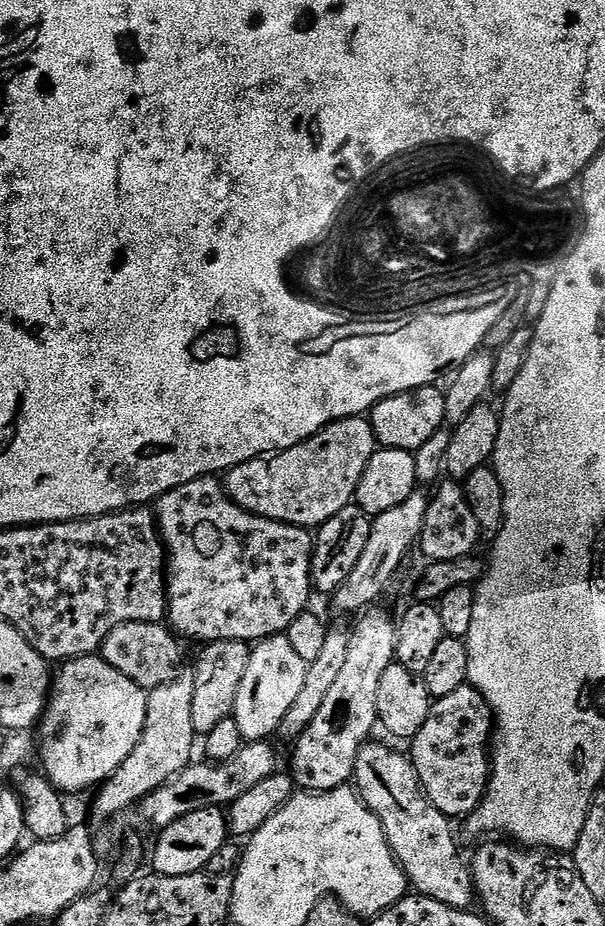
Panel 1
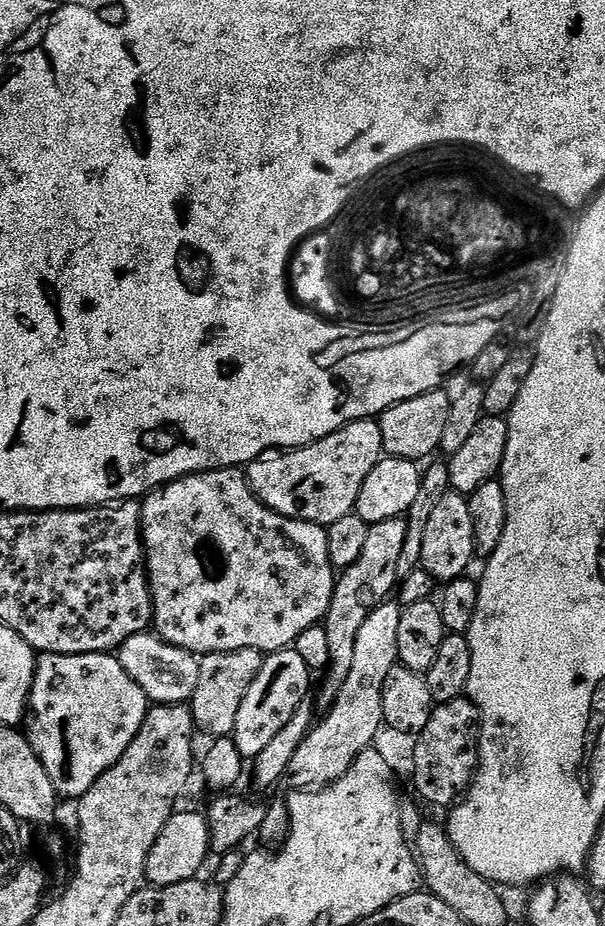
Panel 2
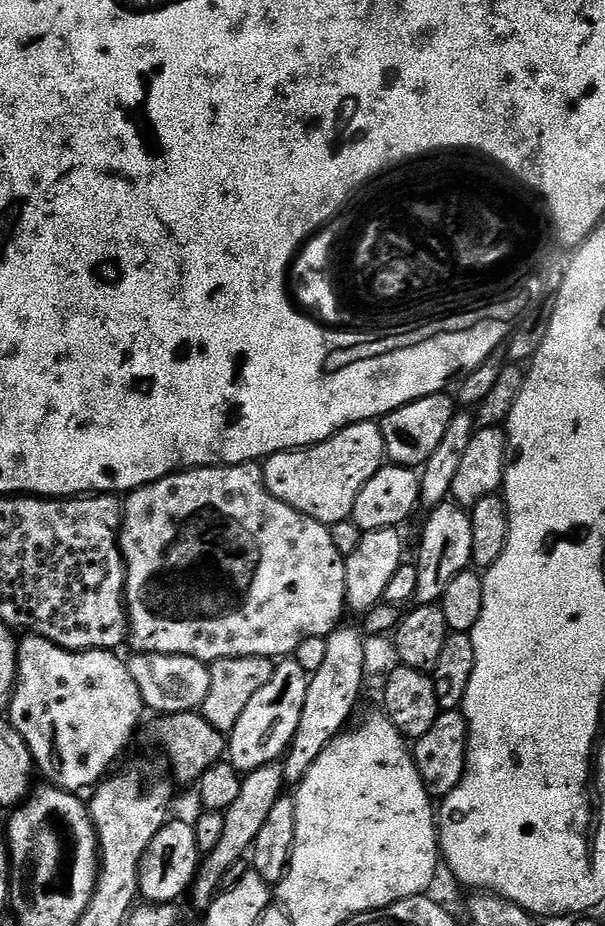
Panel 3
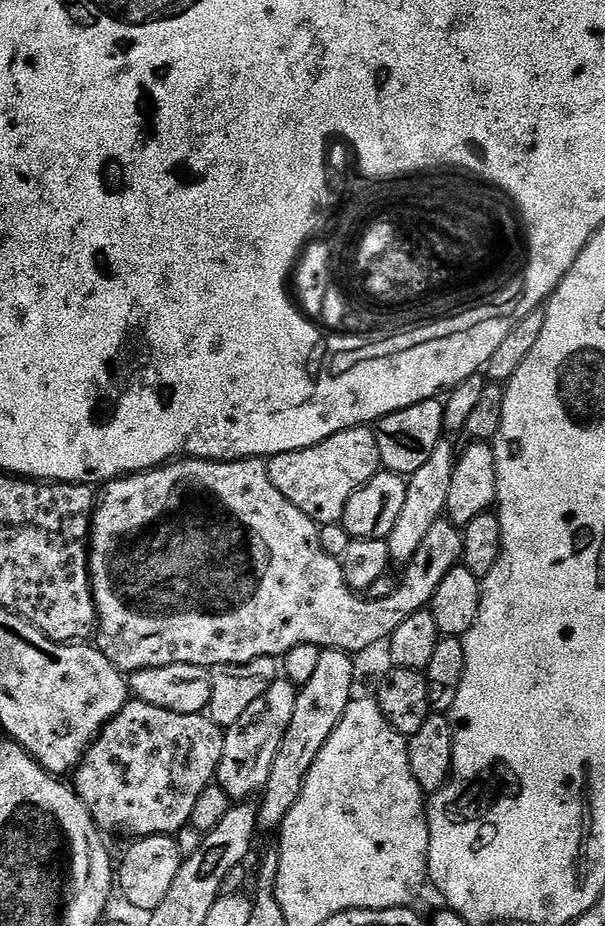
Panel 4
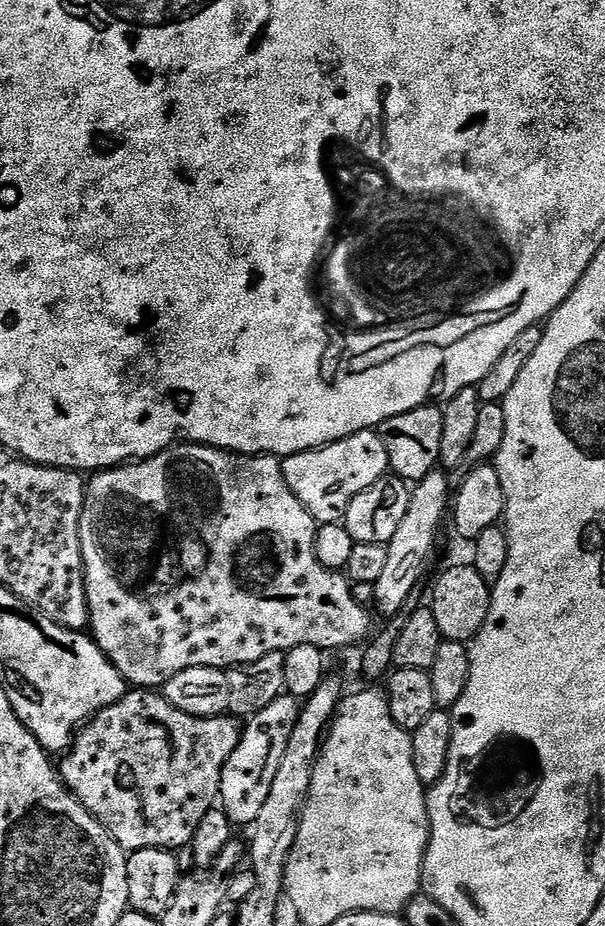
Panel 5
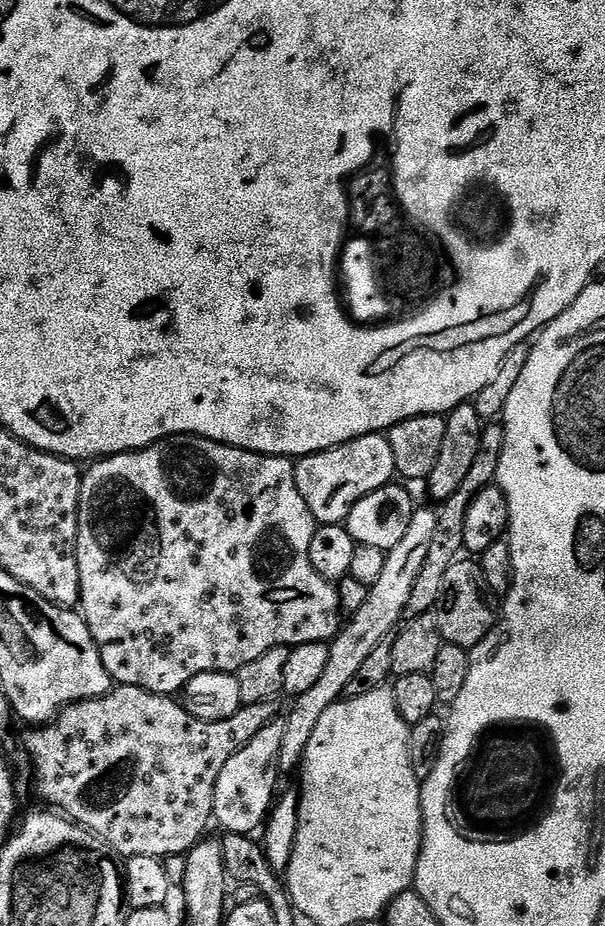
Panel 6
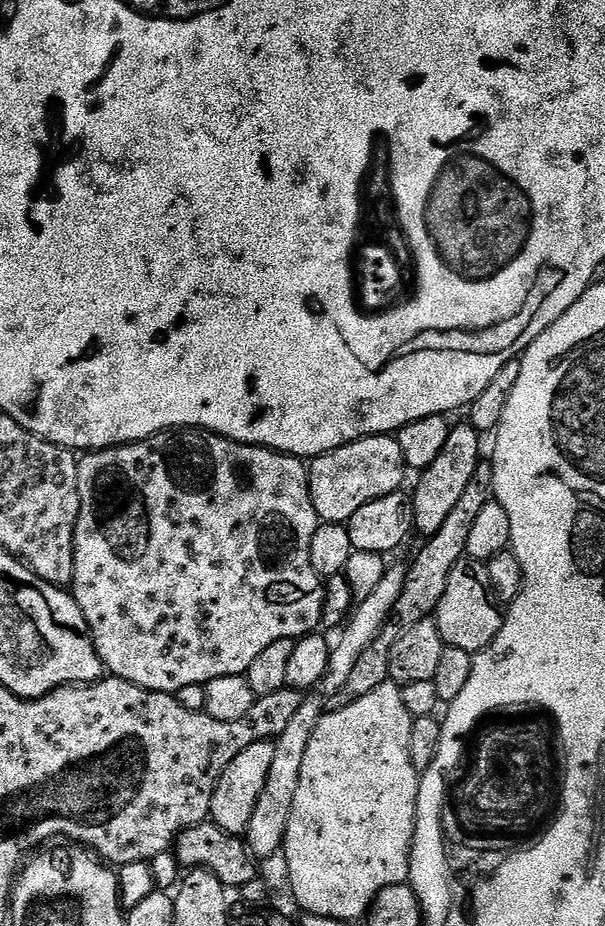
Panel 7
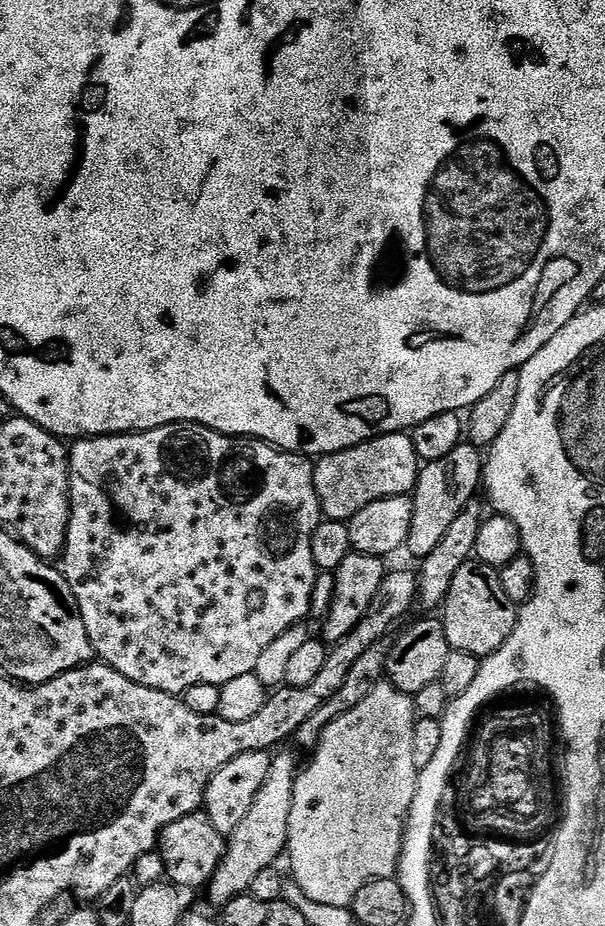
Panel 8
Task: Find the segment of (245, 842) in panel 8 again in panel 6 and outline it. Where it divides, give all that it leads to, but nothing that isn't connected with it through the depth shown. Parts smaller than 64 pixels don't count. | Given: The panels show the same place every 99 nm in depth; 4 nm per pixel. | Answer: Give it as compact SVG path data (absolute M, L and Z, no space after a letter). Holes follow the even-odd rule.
M417 507L413 511L406 535L402 537L402 542L398 542L398 546L389 550L386 567L378 577L378 582L374 582L369 587L366 602L359 607L357 613L347 617L346 623L328 644L330 659L326 661L326 671L322 673L322 678L318 678L316 685L311 690L306 690L306 694L297 696L291 701L292 709L289 710L288 717L283 717L282 720L284 733L280 755L281 773L288 774L292 771L295 773L305 763L306 746L310 746L310 738L318 727L322 714L326 714L326 710L330 710L330 706L334 706L337 700L347 693L350 681L365 664L366 658L370 658L371 652L383 640L389 639L404 620L404 611L410 602L410 593L414 591L414 582L418 582L418 573L426 563L426 553L430 550L430 542L434 538L436 527L438 527L438 518L435 507Z

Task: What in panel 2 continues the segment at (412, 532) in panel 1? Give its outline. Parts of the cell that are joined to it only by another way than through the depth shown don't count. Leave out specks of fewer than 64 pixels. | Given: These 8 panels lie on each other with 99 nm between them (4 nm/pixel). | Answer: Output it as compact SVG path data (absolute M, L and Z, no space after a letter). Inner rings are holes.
M404 518L371 525L366 534L366 546L362 546L362 554L358 554L358 562L339 573L330 610L322 621L332 659L326 669L328 681L320 692L320 704L324 710L335 705L336 695L346 682L346 676L350 674L350 666L354 663L354 642L358 642L358 630L362 630L366 618L370 618L374 609L385 603L397 587L398 557L402 555L402 546L406 543L407 529L408 521Z

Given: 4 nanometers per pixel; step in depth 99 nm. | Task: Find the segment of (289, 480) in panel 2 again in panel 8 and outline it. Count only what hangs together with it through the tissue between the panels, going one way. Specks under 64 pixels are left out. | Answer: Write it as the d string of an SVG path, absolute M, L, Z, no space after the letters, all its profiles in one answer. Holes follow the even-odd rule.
M391 432L375 436L356 448L347 448L329 456L321 456L314 464L314 486L321 513L329 520L349 521L358 510L391 496L407 496L416 487L422 461L414 450L411 435Z

